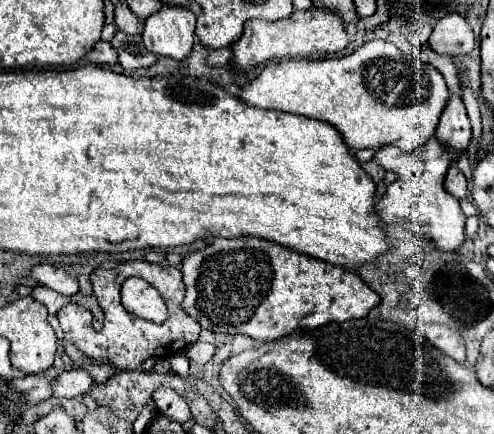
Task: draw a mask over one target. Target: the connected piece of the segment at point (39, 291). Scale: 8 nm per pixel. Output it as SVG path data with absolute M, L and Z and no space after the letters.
M34 287L30 297L36 299L36 301L40 301L40 303L44 303L44 305L48 307L48 313L50 313L50 315L56 315L66 303L74 303L74 299L64 297L64 295L56 293L56 291L48 289L48 287Z

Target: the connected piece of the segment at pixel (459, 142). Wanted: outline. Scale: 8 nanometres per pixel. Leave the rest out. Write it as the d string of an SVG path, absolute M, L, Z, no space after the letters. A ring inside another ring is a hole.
M456 93L450 95L450 103L446 103L440 115L436 137L440 143L452 149L458 149L462 153L466 151L472 137L472 129L470 129L470 119L468 119L468 113L460 95Z

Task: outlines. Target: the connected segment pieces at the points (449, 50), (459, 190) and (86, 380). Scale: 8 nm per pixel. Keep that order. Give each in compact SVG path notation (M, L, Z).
M456 13L440 19L430 35L430 47L440 55L466 55L472 53L474 45L476 39L472 35L470 25L462 15Z
M456 163L450 165L448 173L446 173L446 181L444 181L446 191L450 191L454 197L462 199L468 195L468 187L466 187L466 177L462 175L462 171L456 167Z
M82 369L66 371L54 379L52 397L64 397L64 399L80 397L82 393L88 393L90 387L92 387L92 379L86 371Z

